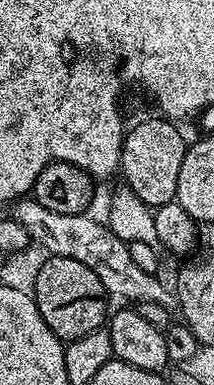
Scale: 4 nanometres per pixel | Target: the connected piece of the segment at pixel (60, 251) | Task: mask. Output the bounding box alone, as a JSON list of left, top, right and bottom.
[17,197,176,308]

